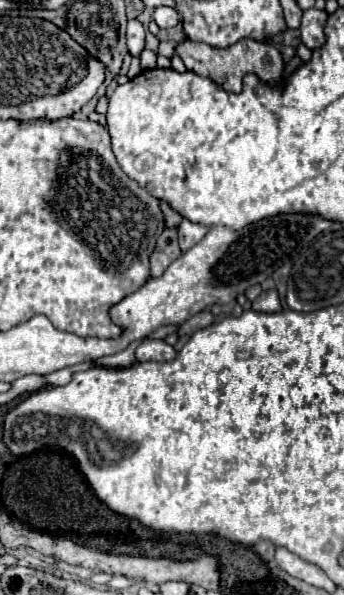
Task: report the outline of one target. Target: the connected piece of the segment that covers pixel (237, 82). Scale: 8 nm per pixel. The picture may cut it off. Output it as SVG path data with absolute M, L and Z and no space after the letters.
M186 39L176 47L176 51L190 71L198 73L200 77L210 77L218 87L222 87L228 93L240 93L244 77L250 73L258 75L258 79L270 87L284 85L284 59L280 51L268 43L258 43L254 39L240 39L238 43L226 49L214 49L206 43L194 43Z

